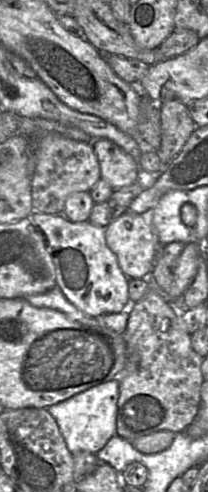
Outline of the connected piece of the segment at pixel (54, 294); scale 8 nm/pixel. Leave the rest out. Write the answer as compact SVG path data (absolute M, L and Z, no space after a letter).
M57 285L44 293L28 295L23 298L35 307L50 308L61 311L70 319L87 327L97 325L97 319L86 315L84 312L76 308L66 298Z

